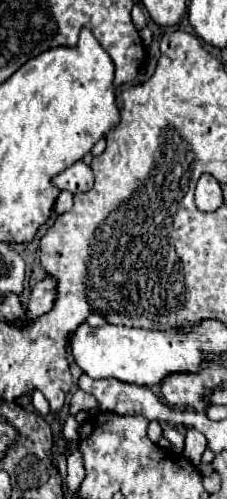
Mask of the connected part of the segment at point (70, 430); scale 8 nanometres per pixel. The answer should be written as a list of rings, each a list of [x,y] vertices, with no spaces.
[[[69,413],[67,415],[67,421],[65,421],[65,429],[63,429],[63,433],[65,433],[65,439],[77,439],[79,437],[79,423],[75,421],[75,417]]]

